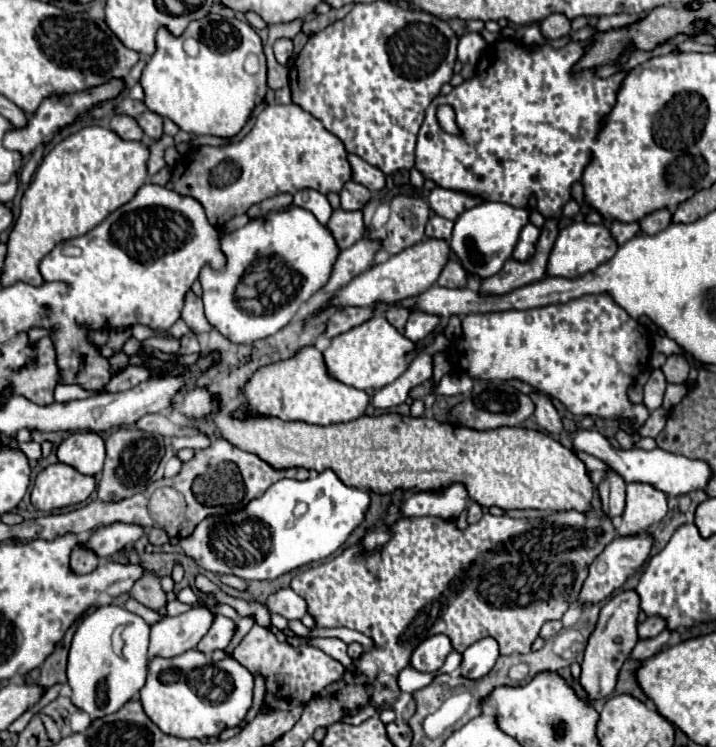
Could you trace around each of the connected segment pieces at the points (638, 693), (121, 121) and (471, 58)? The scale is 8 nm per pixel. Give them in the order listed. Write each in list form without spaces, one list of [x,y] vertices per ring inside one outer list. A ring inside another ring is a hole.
[[[632,657],[622,665],[620,673],[618,673],[618,683],[616,683],[616,689],[614,689],[614,695],[622,695],[622,693],[628,693],[628,695],[634,695],[636,699],[648,703],[648,697],[642,693],[642,689],[638,687],[636,679],[634,679],[634,669],[638,667],[636,665],[638,661],[634,661]]]
[[[112,115],[112,123],[110,123],[110,129],[122,137],[122,139],[128,139],[128,141],[142,141],[144,139],[144,133],[142,129],[138,127],[138,123],[126,115]]]
[[[466,33],[460,37],[460,43],[458,43],[458,59],[462,63],[476,65],[484,47],[486,47],[486,41],[480,33]]]

